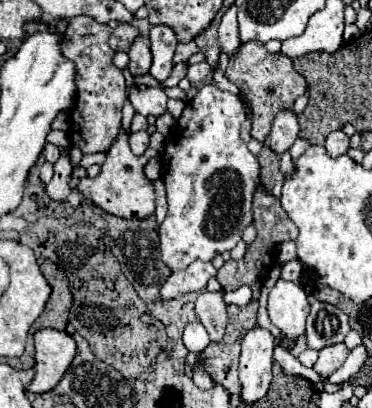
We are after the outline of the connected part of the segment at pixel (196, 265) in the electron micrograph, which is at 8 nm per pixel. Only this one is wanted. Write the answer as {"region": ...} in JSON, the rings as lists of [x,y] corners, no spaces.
{"region":[[[194,260],[188,268],[172,272],[172,276],[160,288],[160,294],[162,294],[162,298],[176,298],[178,294],[200,292],[206,288],[206,284],[212,276],[216,276],[216,268],[212,266],[212,262]]]}

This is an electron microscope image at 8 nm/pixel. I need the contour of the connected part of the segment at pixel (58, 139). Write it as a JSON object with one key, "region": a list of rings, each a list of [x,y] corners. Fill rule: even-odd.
{"region":[[[52,130],[52,132],[50,132],[50,134],[48,134],[48,136],[46,137],[46,142],[56,145],[61,152],[66,151],[68,155],[71,151],[70,140],[63,131]]]}

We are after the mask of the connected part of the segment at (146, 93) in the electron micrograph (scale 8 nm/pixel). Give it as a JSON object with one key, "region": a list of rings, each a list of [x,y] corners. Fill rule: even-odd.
{"region":[[[130,88],[128,90],[128,98],[132,102],[132,106],[136,108],[136,112],[144,114],[144,116],[162,116],[166,112],[166,94],[160,88],[146,88],[146,90],[138,90],[138,88]]]}

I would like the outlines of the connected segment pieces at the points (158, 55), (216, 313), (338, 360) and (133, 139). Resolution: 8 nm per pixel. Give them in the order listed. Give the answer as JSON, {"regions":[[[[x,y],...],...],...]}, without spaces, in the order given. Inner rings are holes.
{"regions":[[[[158,24],[152,26],[150,30],[150,48],[152,48],[152,68],[150,68],[150,76],[154,76],[156,80],[164,82],[170,72],[172,72],[172,56],[176,50],[176,34],[172,32],[172,28]]],[[[204,290],[196,300],[196,316],[204,324],[212,342],[220,342],[226,328],[226,302],[224,292],[208,292]]],[[[334,344],[334,346],[328,346],[328,348],[320,350],[320,356],[318,356],[316,364],[314,364],[314,370],[322,378],[328,378],[332,372],[336,372],[344,364],[348,352],[350,350],[346,348],[346,344]]],[[[132,132],[130,134],[130,148],[134,154],[142,156],[148,148],[148,140],[150,140],[150,134],[148,132]]]]}

